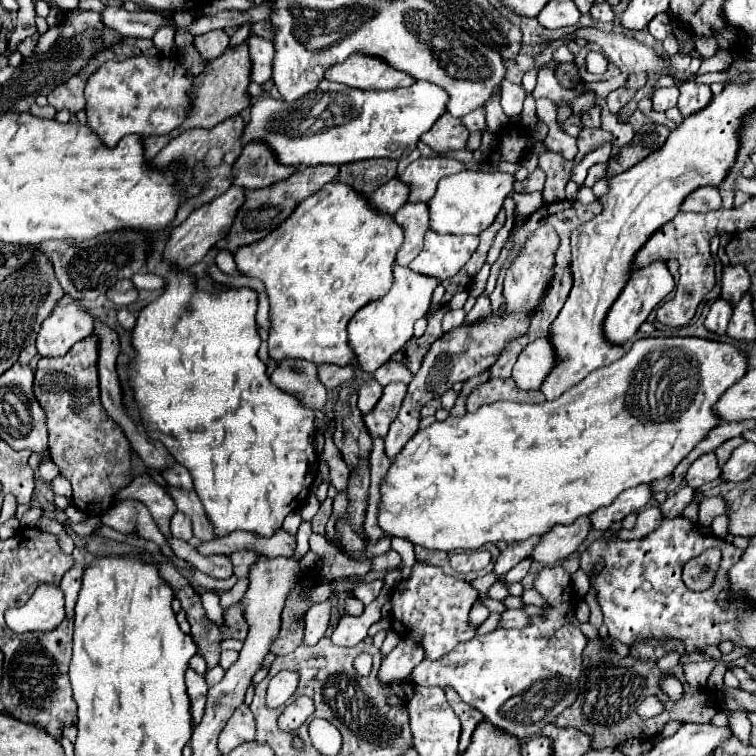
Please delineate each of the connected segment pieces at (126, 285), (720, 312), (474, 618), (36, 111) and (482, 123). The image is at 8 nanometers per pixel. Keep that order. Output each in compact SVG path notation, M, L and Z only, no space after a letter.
M122 279L122 281L116 281L112 289L108 289L106 297L118 307L128 307L138 299L138 289L130 279Z
M718 299L712 309L708 311L706 319L704 319L704 327L710 331L710 333L716 333L716 335L724 335L726 333L726 327L728 327L728 321L730 321L730 315L732 315L732 307L728 305L728 301L722 301Z
M476 599L476 603L472 605L472 611L470 611L470 623L480 625L480 623L484 623L488 619L488 615L490 615L490 611L482 605L480 599Z
M36 103L34 105L30 105L30 115L36 115L36 117L44 117L44 119L54 119L56 117L56 109L52 107L52 105L44 105L44 107L38 107Z
M482 107L470 111L468 115L464 115L462 121L464 121L464 125L466 125L466 129L470 133L474 133L474 131L486 131L486 113L484 113Z

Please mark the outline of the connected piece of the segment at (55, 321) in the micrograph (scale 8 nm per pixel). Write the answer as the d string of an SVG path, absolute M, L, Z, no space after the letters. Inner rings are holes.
M58 305L42 323L42 329L36 339L38 353L42 357L62 357L70 351L70 347L82 339L86 339L94 331L94 315L78 305Z

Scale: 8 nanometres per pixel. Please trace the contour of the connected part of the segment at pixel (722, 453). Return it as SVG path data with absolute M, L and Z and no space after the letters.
M734 437L734 439L728 439L726 443L722 443L718 449L716 449L716 457L718 457L718 463L720 465L724 465L726 461L728 461L728 457L730 457L730 453L738 447L738 445L742 445L744 443L744 439L742 437Z

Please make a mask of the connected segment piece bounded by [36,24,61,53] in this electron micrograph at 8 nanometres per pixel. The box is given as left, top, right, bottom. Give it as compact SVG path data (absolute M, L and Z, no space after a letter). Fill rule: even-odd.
M57 24L56 27L50 27L44 35L40 35L40 41L38 41L38 47L36 47L36 53L42 51L42 49L48 49L60 35L61 24Z

